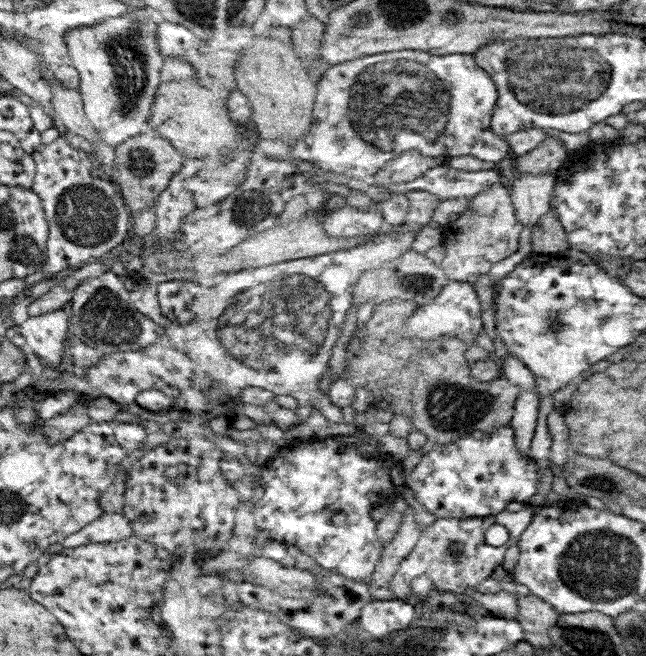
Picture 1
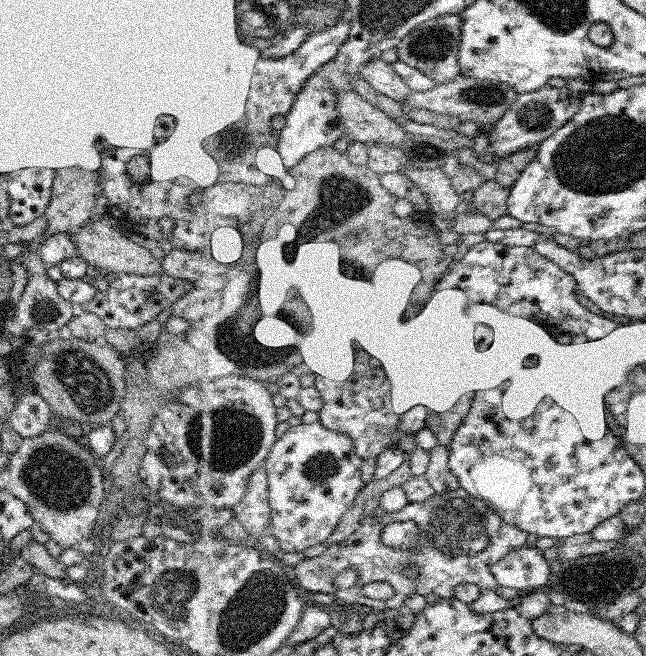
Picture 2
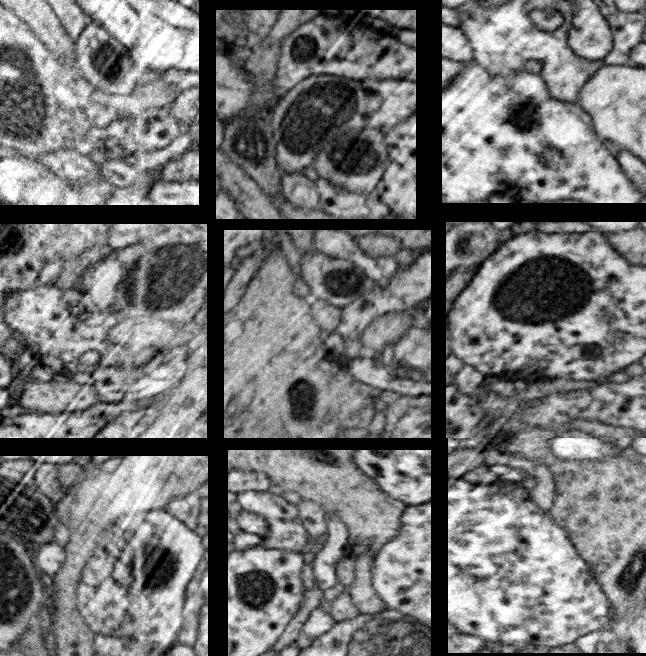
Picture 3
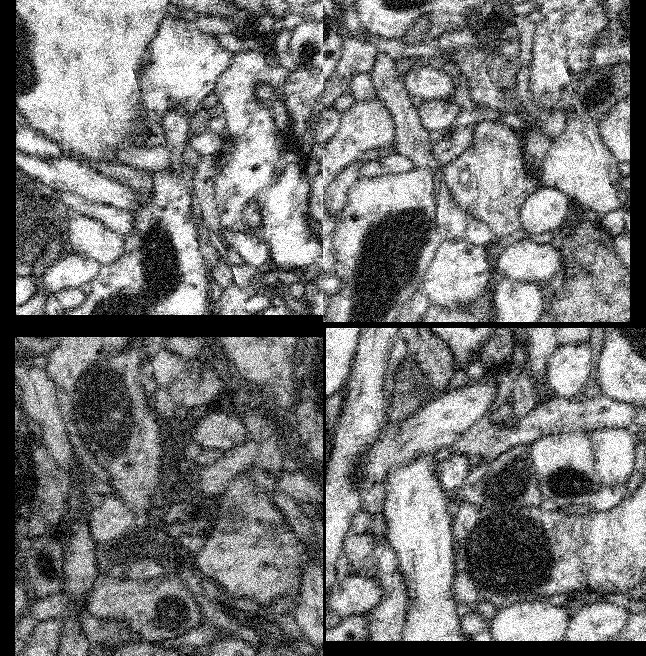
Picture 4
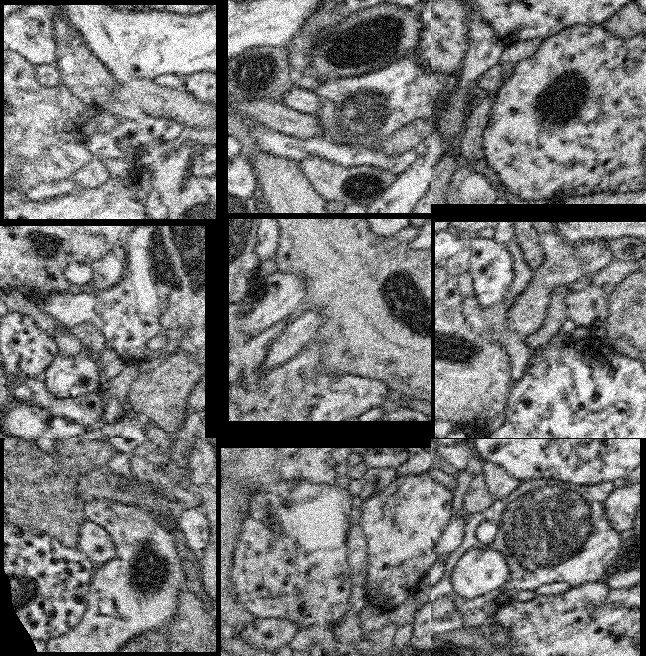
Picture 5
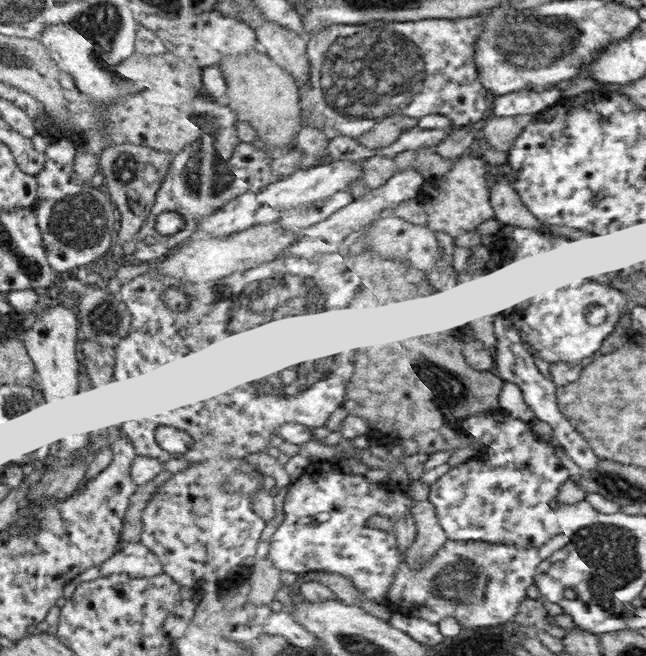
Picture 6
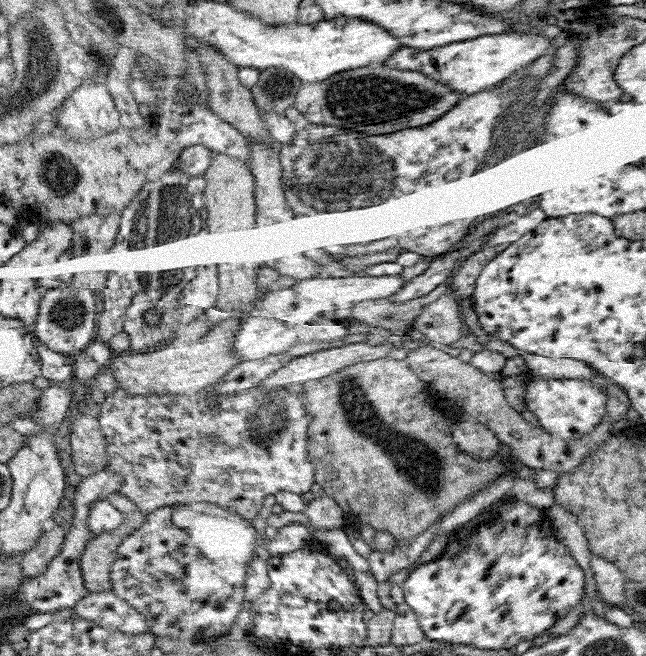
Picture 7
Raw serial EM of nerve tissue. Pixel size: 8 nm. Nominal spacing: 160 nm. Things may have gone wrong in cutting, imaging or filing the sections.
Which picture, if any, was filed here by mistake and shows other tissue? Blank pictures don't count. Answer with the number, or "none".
4

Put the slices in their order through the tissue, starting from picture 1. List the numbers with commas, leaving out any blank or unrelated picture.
1, 6, 7, 5, 3, 2

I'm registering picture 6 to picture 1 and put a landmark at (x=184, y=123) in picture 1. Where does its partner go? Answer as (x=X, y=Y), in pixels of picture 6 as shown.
(x=179, y=130)

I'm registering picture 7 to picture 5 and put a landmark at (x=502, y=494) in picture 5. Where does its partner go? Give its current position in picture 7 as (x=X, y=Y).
(x=408, y=638)

